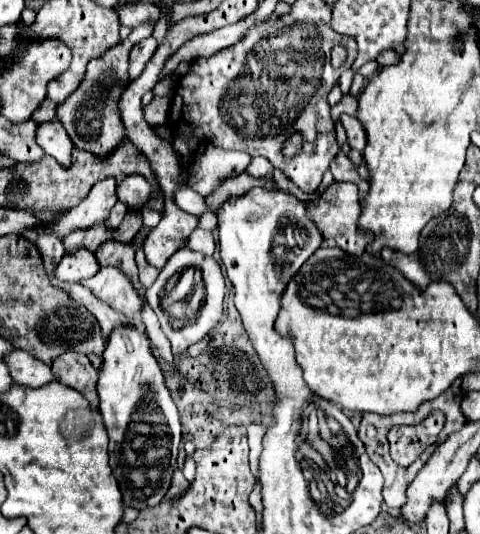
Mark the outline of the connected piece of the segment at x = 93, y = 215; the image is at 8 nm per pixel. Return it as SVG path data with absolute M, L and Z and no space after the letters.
M102 179L96 185L92 185L90 193L80 201L80 205L72 207L58 223L42 231L30 231L26 237L30 241L36 241L40 235L54 235L58 239L64 239L68 233L76 229L88 229L94 223L106 221L116 201L118 201L116 199L116 179Z

